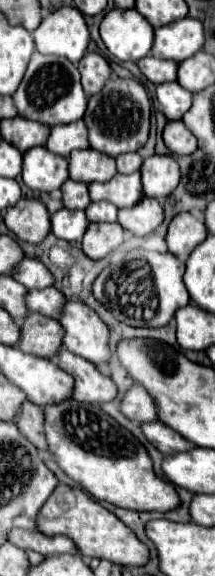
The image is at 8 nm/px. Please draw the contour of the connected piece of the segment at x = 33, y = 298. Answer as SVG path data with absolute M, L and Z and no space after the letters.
M47 288L47 290L37 290L27 294L27 306L31 312L39 312L47 318L61 318L61 308L67 302L67 298L57 290L57 288Z

